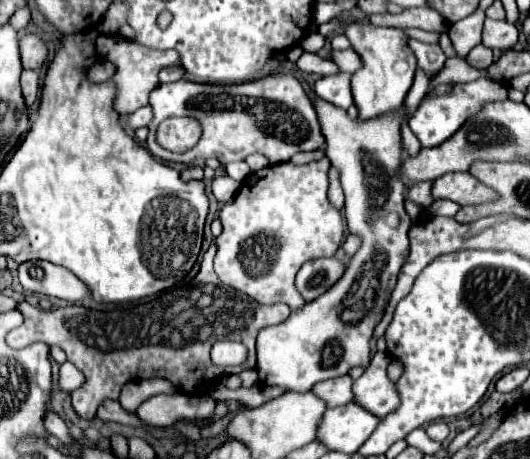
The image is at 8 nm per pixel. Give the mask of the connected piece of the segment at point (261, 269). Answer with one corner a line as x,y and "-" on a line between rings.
323,156
321,160
309,162
309,164
293,164
293,162
271,164
267,168
255,170
253,174
245,178
235,198
227,202
219,212
219,220
223,222
223,232
215,240
217,254
213,260
213,268
225,286
231,286
243,292
255,302
265,306
283,302
291,310
297,310
305,304
305,300
295,288
297,270
307,260
333,256
335,250
341,246
341,240
345,234
341,212
333,208
327,200
329,168
331,168
331,162
327,156

